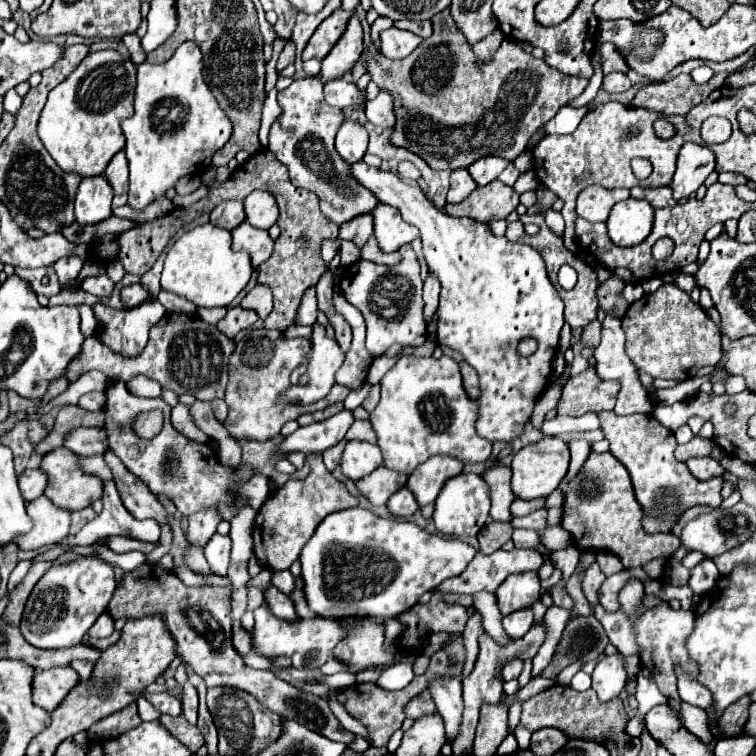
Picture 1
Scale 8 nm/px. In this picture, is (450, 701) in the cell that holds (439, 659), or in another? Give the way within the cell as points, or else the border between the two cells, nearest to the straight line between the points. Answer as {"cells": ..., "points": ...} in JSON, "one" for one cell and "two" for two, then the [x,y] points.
{"cells":"two","points":[[428,689],[430,683],[437,678],[455,677],[462,679]]}

